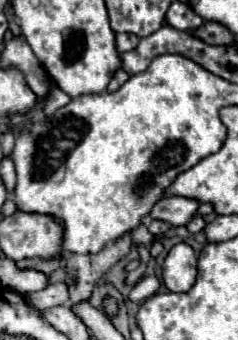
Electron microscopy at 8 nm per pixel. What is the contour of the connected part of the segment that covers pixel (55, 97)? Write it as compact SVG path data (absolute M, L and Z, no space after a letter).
M55 87L46 98L45 108L43 109L44 114L46 117L51 117L56 110L67 105L70 101L71 97L60 88Z

